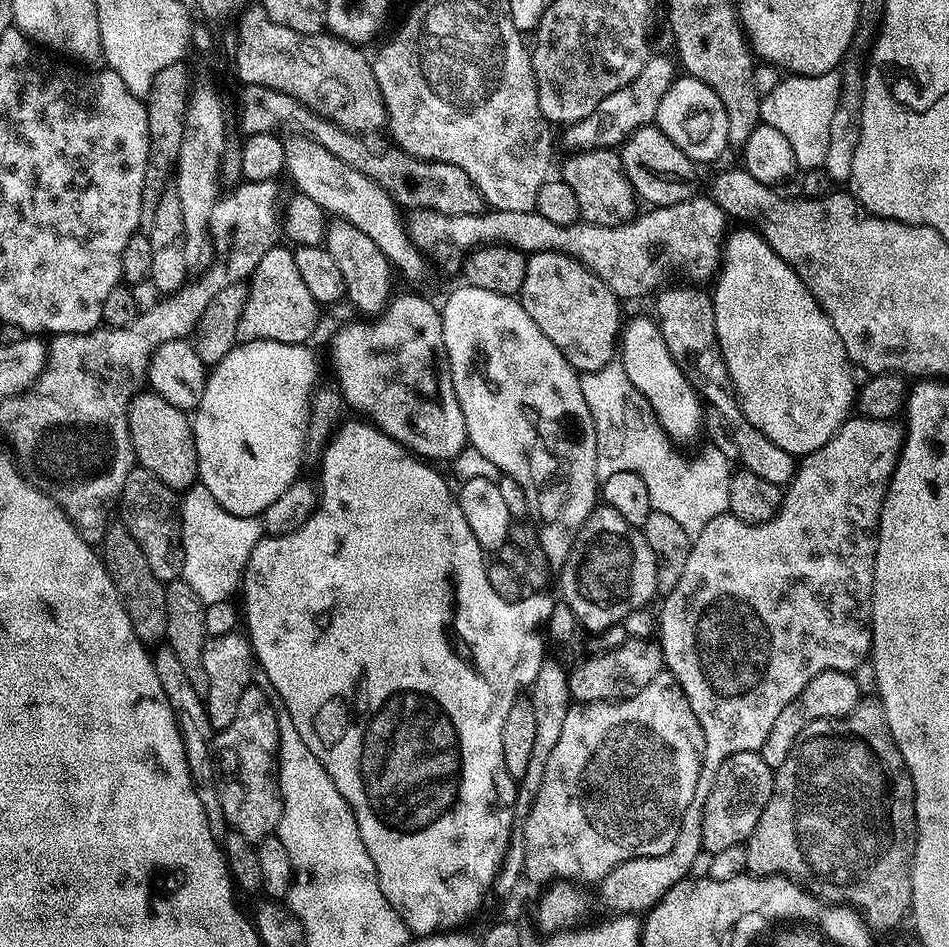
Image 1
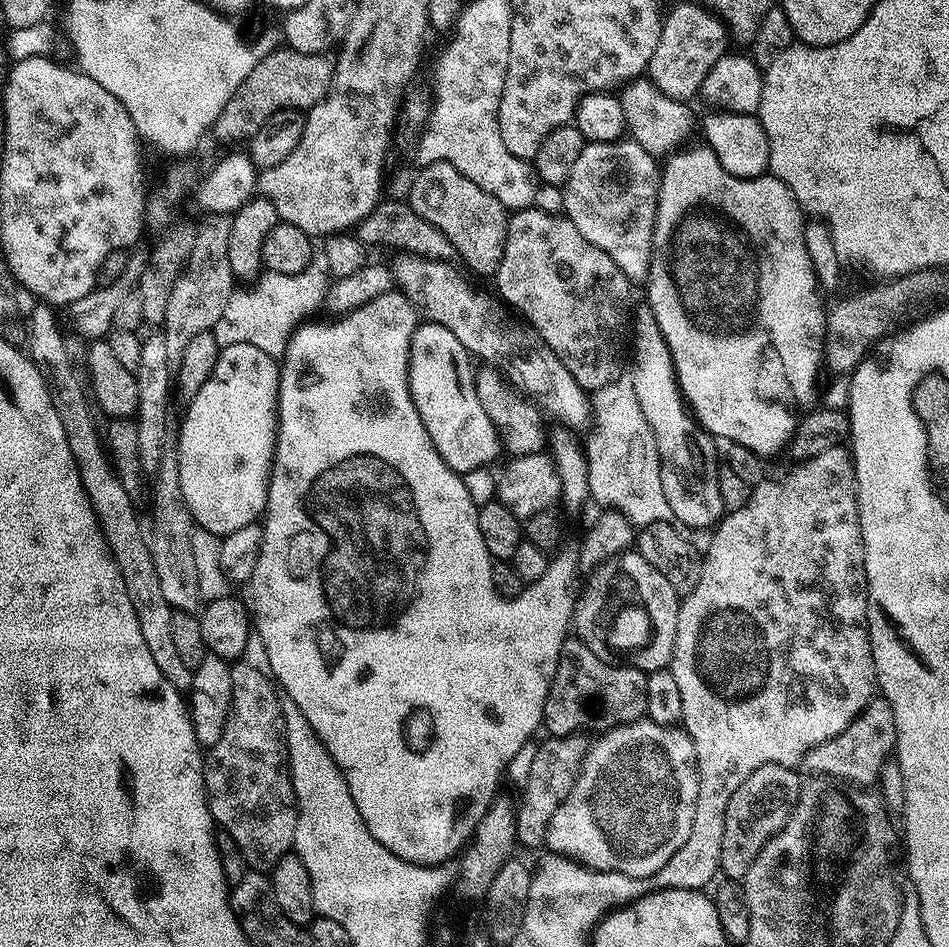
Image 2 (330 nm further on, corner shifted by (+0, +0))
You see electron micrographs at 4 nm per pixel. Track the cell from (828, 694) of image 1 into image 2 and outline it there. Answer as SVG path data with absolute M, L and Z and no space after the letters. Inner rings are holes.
M874 698L856 715L854 722L850 722L850 726L842 730L842 734L809 750L802 761L802 768L805 773L808 771L808 774L830 776L844 782L857 780L860 783L857 785L872 786L875 785L872 783L880 776L880 767L883 766L884 759L893 755L895 747L894 714L887 700Z

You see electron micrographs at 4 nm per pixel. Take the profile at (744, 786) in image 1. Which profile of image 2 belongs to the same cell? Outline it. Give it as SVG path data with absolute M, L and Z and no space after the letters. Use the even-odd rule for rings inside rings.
M763 764L734 790L734 798L730 798L730 806L726 806L726 830L722 833L720 872L725 877L743 878L746 870L750 870L750 862L758 858L762 846L782 830L800 793L802 776L796 771L795 767L786 764Z

